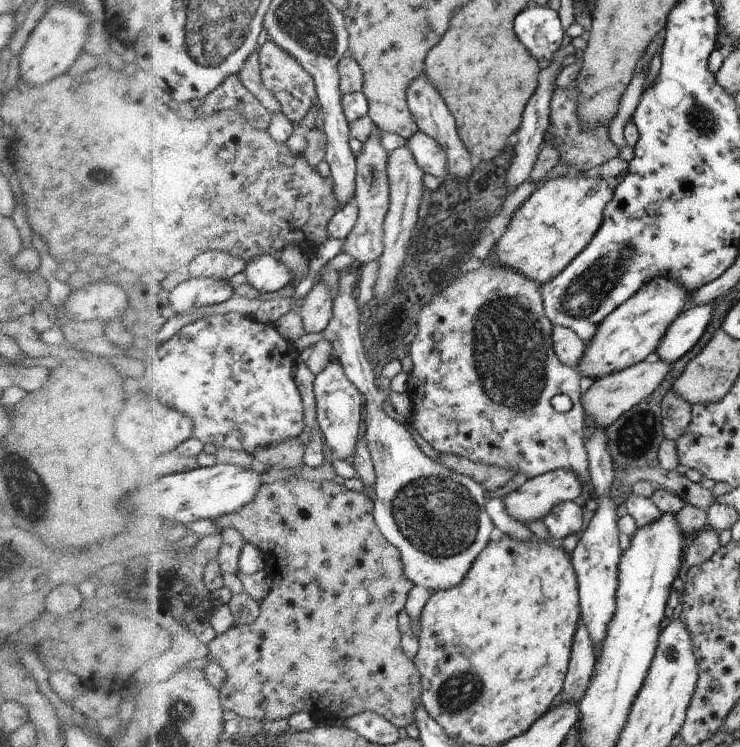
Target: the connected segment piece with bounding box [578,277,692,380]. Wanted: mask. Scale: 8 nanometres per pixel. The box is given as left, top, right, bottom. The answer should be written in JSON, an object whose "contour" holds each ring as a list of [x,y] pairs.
{"contour":[[[664,277],[652,279],[644,286],[644,292],[640,292],[640,296],[632,296],[632,300],[628,299],[628,304],[624,304],[624,308],[615,308],[616,312],[612,311],[612,316],[608,316],[604,324],[599,324],[594,338],[585,347],[578,364],[580,376],[598,380],[630,368],[646,358],[652,358],[667,328],[687,306],[691,292],[678,281]]]}

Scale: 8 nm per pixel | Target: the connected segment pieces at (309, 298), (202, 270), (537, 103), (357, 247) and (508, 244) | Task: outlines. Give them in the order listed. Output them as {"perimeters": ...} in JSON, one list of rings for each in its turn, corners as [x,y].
{"perimeters":[[[[321,280],[304,298],[301,313],[308,333],[322,332],[330,326],[335,315],[335,299],[332,288]]],[[[209,250],[197,256],[189,266],[192,278],[216,277],[232,280],[236,274],[246,271],[250,262],[244,257],[223,250]]],[[[561,60],[552,61],[549,66],[546,66],[546,68],[539,72],[538,84],[533,94],[533,96],[536,96],[536,100],[532,100],[532,102],[526,106],[528,112],[524,112],[522,115],[522,126],[517,130],[518,142],[516,142],[514,147],[515,157],[507,172],[507,185],[511,193],[514,192],[520,184],[529,180],[530,173],[544,142],[545,132],[550,128],[549,112],[551,111],[552,95],[557,89],[556,78],[558,78],[558,74],[561,72],[560,66]]],[[[382,130],[374,133],[370,140],[364,143],[364,150],[357,158],[359,174],[356,176],[355,202],[360,207],[360,216],[356,228],[345,240],[342,252],[354,256],[358,265],[366,265],[382,258],[386,250],[385,224],[391,209],[391,180],[389,173],[389,155],[384,142],[382,142]]],[[[571,173],[540,185],[512,215],[492,245],[496,265],[521,273],[538,284],[550,283],[579,256],[603,224],[603,212],[612,200],[612,191],[602,176],[582,177]]]]}

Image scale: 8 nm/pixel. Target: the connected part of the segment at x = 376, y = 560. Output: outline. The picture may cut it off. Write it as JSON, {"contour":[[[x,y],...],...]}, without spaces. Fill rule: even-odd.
{"contour":[[[301,476],[290,477],[265,484],[256,498],[242,510],[224,514],[214,520],[220,531],[234,527],[245,534],[245,539],[257,544],[267,558],[266,571],[273,579],[269,595],[262,600],[261,618],[254,624],[240,626],[236,624],[230,632],[217,637],[210,642],[210,654],[226,670],[227,683],[220,688],[220,696],[224,700],[224,708],[234,711],[241,718],[267,720],[291,719],[302,711],[312,712],[316,718],[336,716],[347,720],[361,712],[374,711],[391,720],[397,728],[408,726],[415,722],[415,710],[421,704],[421,676],[415,664],[412,664],[406,654],[400,650],[400,631],[398,615],[405,607],[408,593],[413,587],[412,582],[404,576],[404,567],[400,553],[395,544],[383,533],[375,517],[375,501],[368,495],[350,490],[344,484],[334,481],[316,481],[304,479]]]}

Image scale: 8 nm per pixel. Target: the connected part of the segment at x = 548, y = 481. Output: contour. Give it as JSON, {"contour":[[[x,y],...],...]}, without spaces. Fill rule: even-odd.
{"contour":[[[558,469],[544,473],[527,480],[520,480],[515,491],[510,492],[502,500],[506,512],[517,521],[529,525],[535,521],[543,520],[559,504],[576,500],[582,494],[584,483],[572,471]]]}

